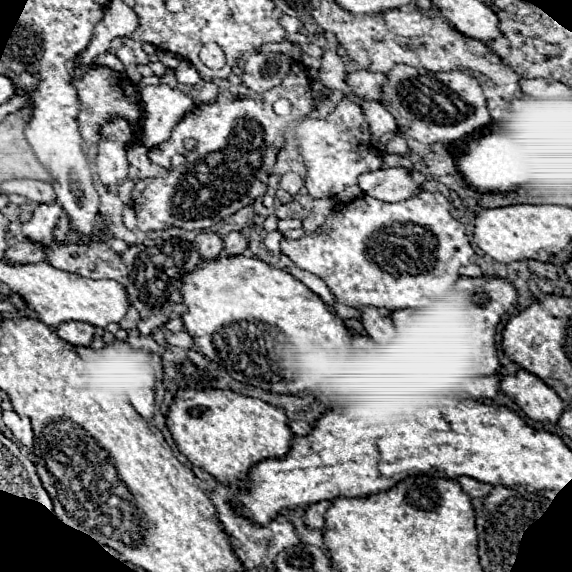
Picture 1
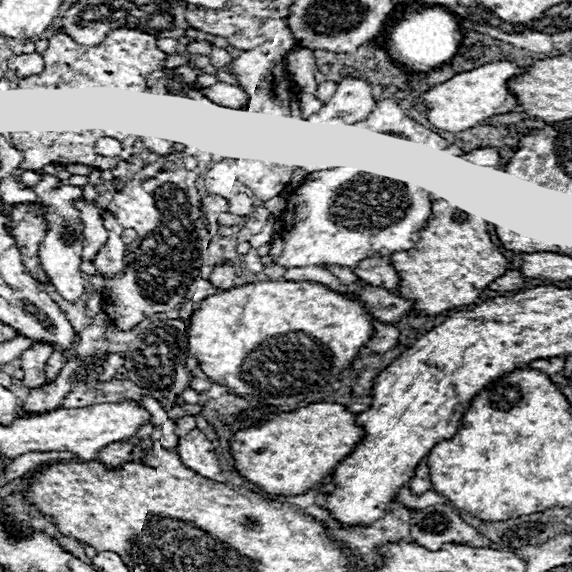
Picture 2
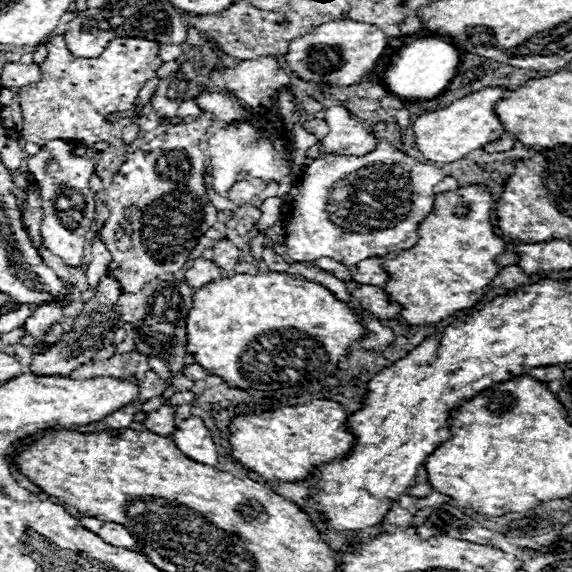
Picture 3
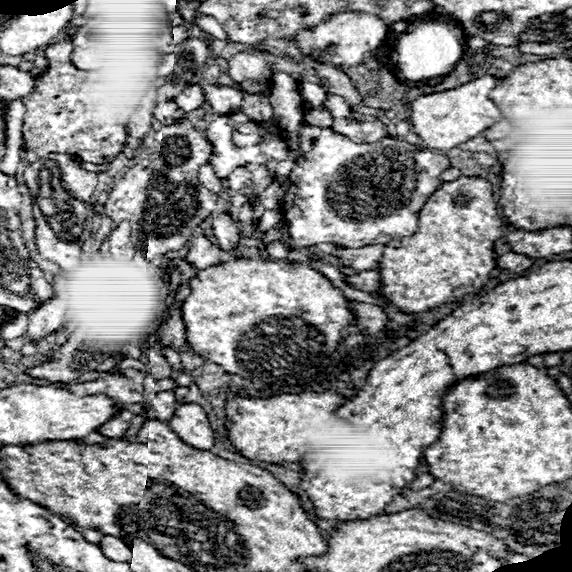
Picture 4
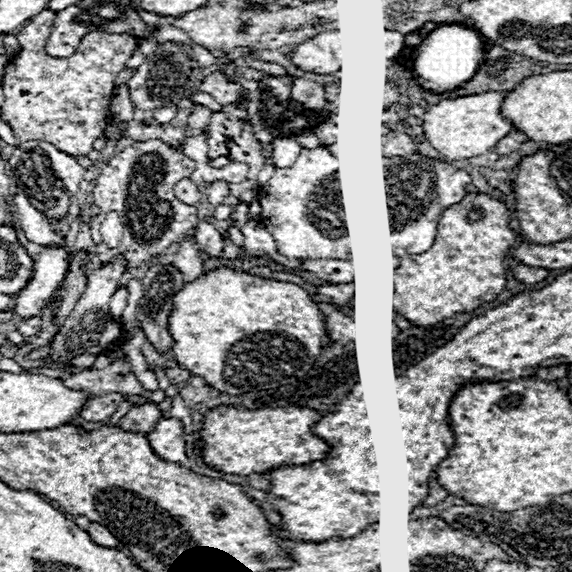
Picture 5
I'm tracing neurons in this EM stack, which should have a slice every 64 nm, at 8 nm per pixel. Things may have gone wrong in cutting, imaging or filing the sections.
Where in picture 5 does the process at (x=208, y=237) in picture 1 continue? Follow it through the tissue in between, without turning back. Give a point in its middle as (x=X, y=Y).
(x=188, y=261)

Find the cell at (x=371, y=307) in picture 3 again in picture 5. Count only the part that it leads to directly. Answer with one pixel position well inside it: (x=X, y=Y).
(x=336, y=294)

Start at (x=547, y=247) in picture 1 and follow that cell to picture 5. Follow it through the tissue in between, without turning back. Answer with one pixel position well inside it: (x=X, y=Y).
(x=461, y=128)

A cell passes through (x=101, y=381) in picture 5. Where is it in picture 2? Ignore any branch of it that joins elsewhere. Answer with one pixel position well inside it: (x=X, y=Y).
(x=117, y=390)

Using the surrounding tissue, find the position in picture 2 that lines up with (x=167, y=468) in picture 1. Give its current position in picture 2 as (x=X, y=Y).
(x=266, y=514)

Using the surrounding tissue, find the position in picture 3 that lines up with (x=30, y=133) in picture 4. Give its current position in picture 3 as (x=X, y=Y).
(x=31, y=120)

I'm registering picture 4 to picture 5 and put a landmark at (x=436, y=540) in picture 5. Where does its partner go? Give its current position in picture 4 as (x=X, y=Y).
(x=424, y=528)

